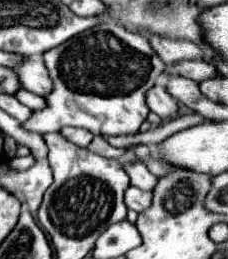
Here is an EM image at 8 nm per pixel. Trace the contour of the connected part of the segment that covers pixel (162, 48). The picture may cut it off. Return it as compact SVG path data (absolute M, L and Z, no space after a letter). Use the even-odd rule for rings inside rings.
M148 37L152 47L156 49L158 55L162 55L162 61L166 65L176 65L180 61L190 61L190 59L204 59L204 51L198 45L192 45L190 41L170 41L166 37Z

